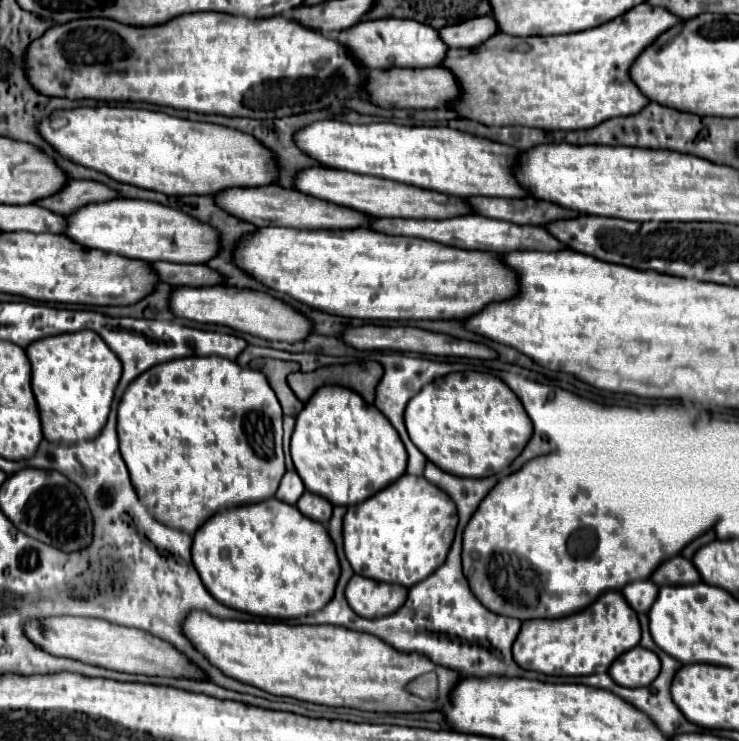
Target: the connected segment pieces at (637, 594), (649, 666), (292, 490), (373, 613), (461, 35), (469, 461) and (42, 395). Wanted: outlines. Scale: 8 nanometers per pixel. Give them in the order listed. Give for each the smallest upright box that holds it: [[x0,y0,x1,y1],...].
[[622,579,658,613],[608,645,660,687],[276,471,306,505],[346,575,408,619],[442,15,498,49],[406,373,532,477],[26,331,122,445]]

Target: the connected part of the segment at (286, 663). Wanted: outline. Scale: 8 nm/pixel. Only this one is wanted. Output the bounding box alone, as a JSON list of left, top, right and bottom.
[182,611,458,713]

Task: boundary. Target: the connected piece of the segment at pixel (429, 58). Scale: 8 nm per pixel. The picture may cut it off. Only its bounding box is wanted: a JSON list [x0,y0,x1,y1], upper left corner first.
[342,19,448,69]

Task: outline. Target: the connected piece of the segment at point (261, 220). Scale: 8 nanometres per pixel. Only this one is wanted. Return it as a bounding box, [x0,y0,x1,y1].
[212,185,358,229]

